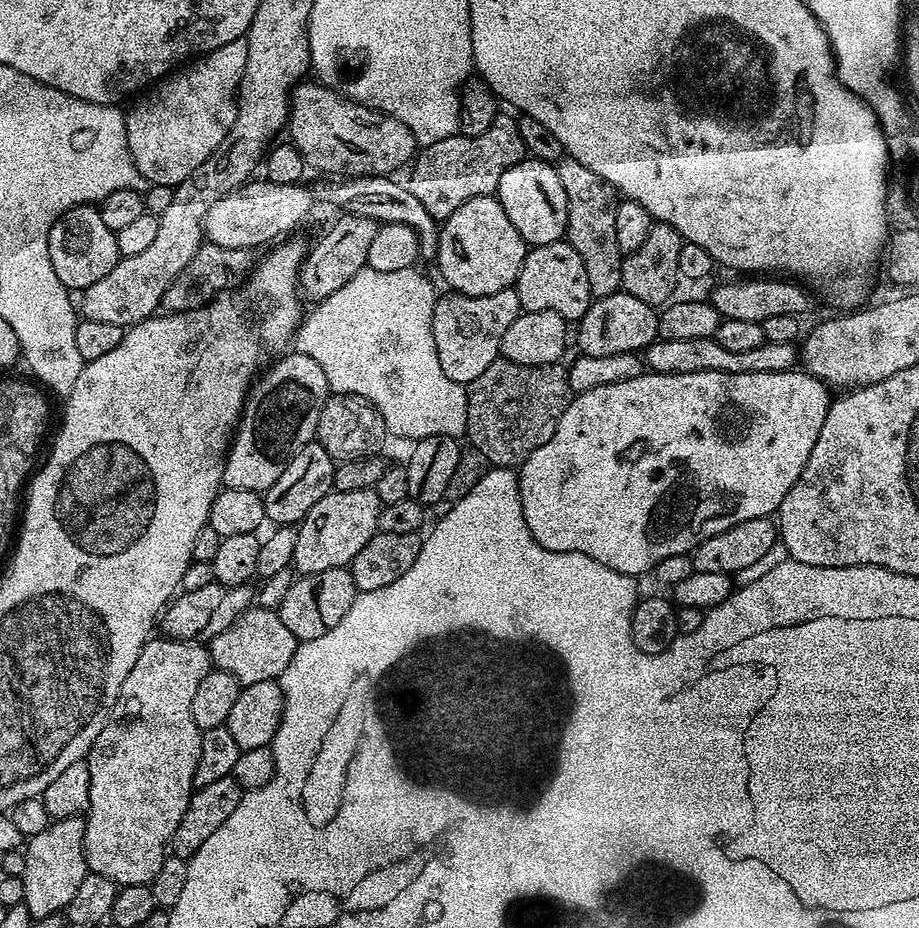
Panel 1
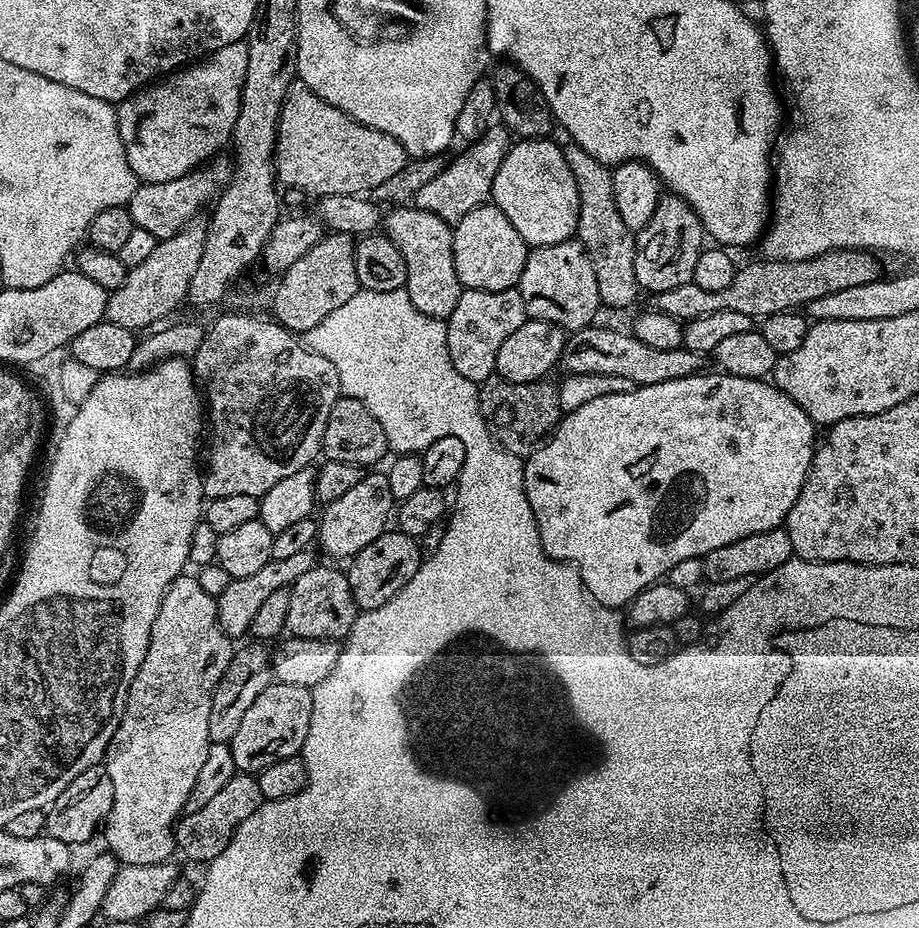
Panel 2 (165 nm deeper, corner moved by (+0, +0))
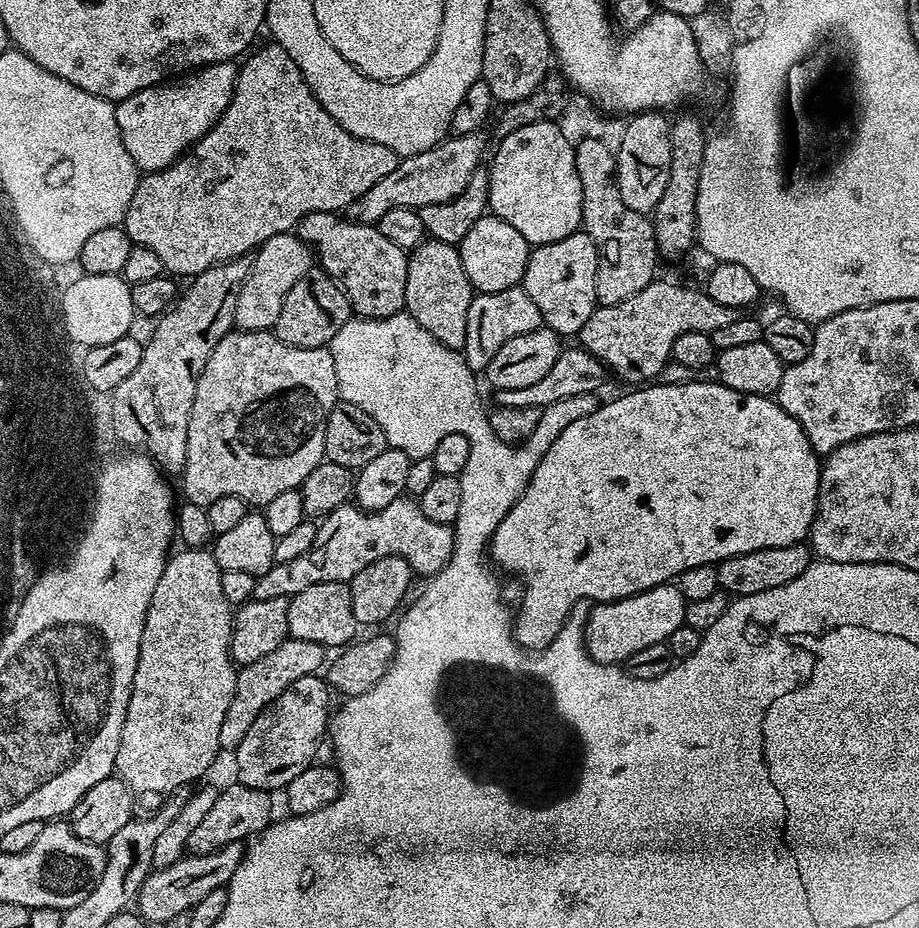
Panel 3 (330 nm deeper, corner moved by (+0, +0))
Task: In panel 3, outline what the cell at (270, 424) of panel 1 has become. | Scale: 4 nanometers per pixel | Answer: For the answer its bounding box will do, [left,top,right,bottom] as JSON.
[182,331,339,506]

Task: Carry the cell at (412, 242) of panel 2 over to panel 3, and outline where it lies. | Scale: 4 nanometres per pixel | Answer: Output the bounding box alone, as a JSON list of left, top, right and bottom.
[404,238,473,349]

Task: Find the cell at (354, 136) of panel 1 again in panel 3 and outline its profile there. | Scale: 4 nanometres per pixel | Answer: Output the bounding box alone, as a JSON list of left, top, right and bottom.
[122,42,398,278]

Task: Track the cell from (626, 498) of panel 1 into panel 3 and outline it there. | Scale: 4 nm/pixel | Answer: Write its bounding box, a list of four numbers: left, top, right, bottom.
[490,378,822,650]

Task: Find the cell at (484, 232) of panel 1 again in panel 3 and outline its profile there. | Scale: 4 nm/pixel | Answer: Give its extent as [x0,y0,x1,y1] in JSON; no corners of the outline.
[458,214,530,293]

